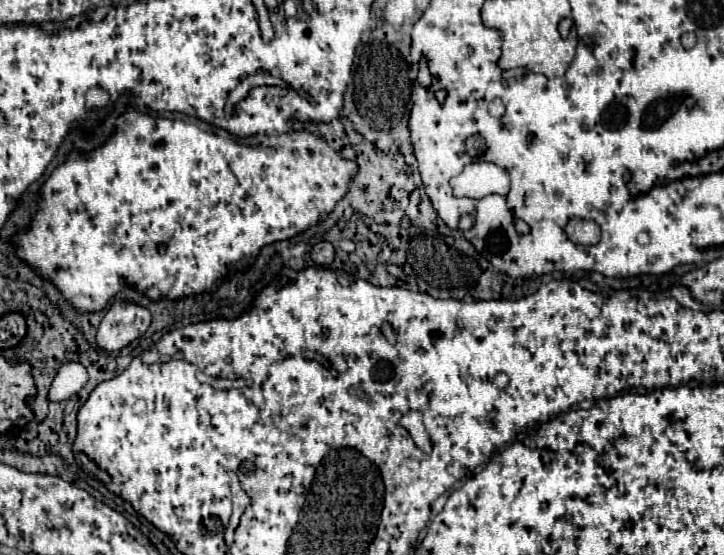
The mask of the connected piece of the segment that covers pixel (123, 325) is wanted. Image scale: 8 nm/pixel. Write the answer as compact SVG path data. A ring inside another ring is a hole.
M134 302L112 304L100 322L96 342L102 350L114 352L142 336L150 326L150 310Z

